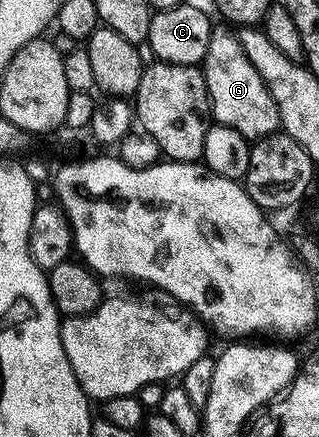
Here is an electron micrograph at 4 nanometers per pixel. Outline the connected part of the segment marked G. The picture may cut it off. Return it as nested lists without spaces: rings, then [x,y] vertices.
[[[214,26],[203,60],[212,118],[218,124],[237,130],[248,141],[266,139],[281,127],[279,109],[263,77],[259,77],[255,65],[247,61],[247,53],[243,53],[236,34],[225,27]]]

